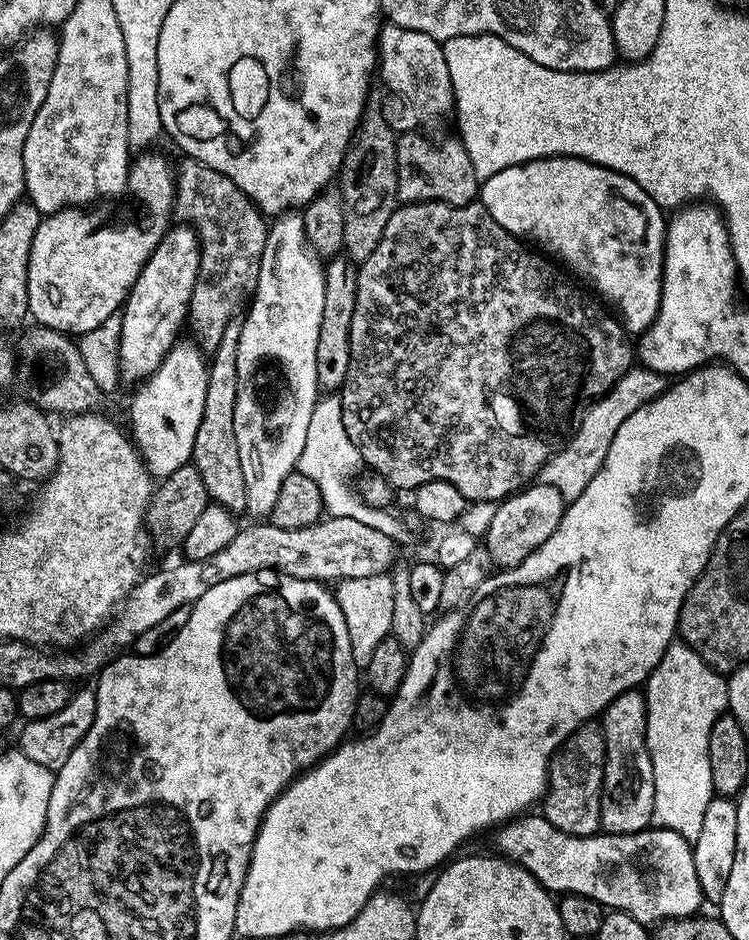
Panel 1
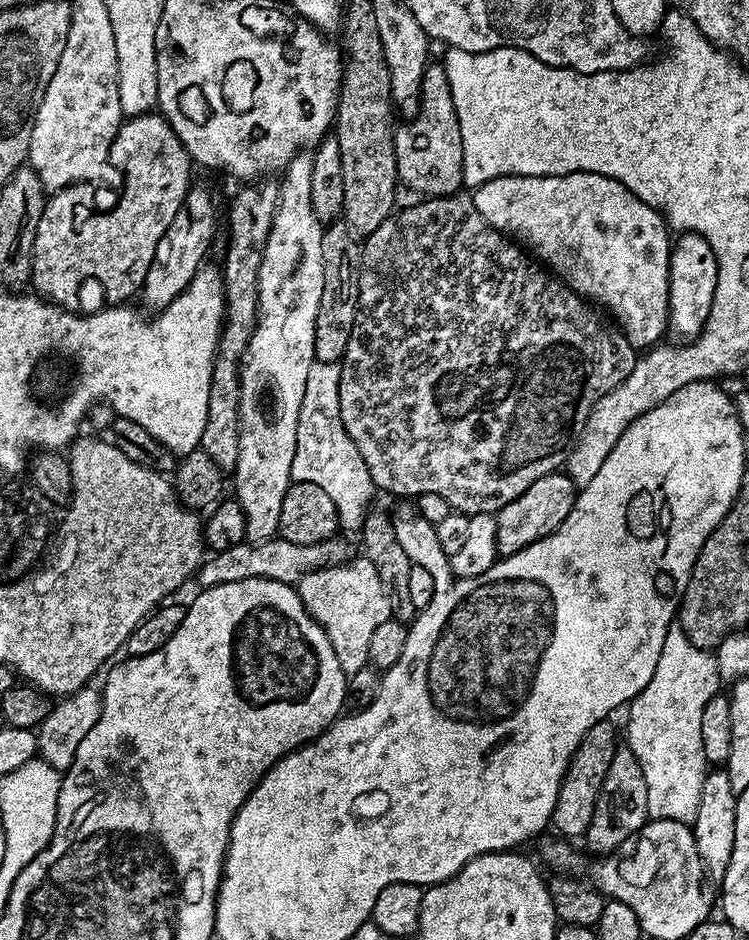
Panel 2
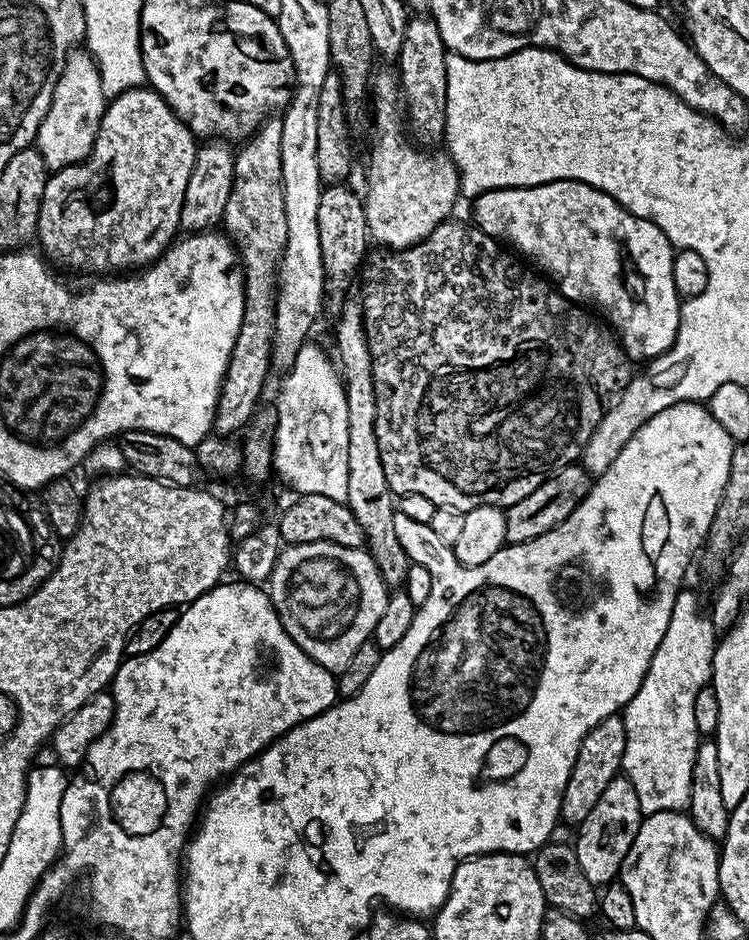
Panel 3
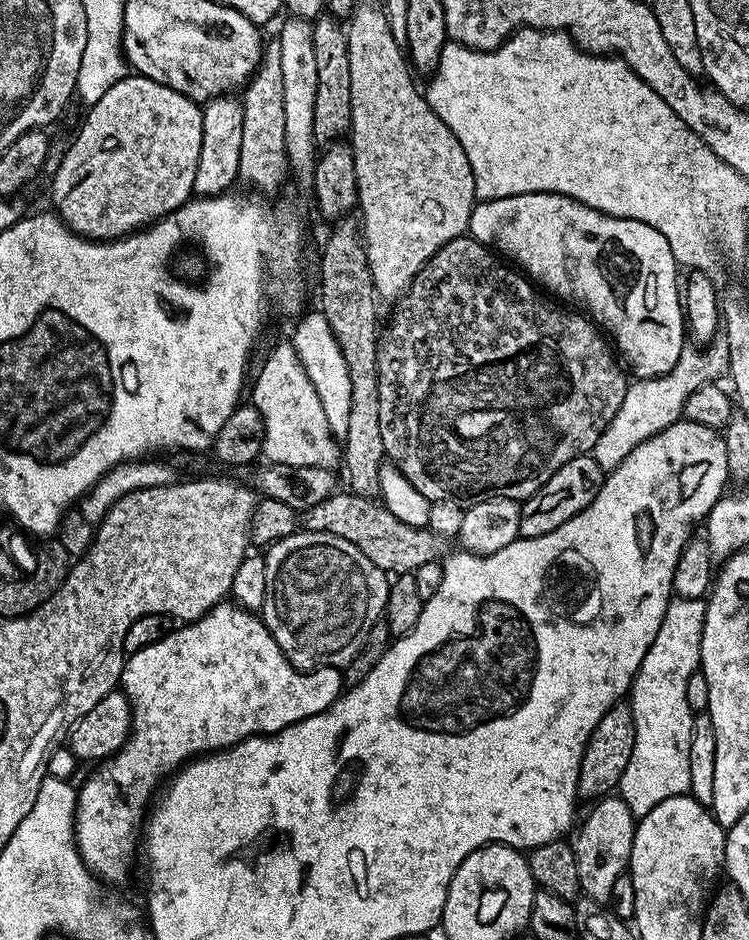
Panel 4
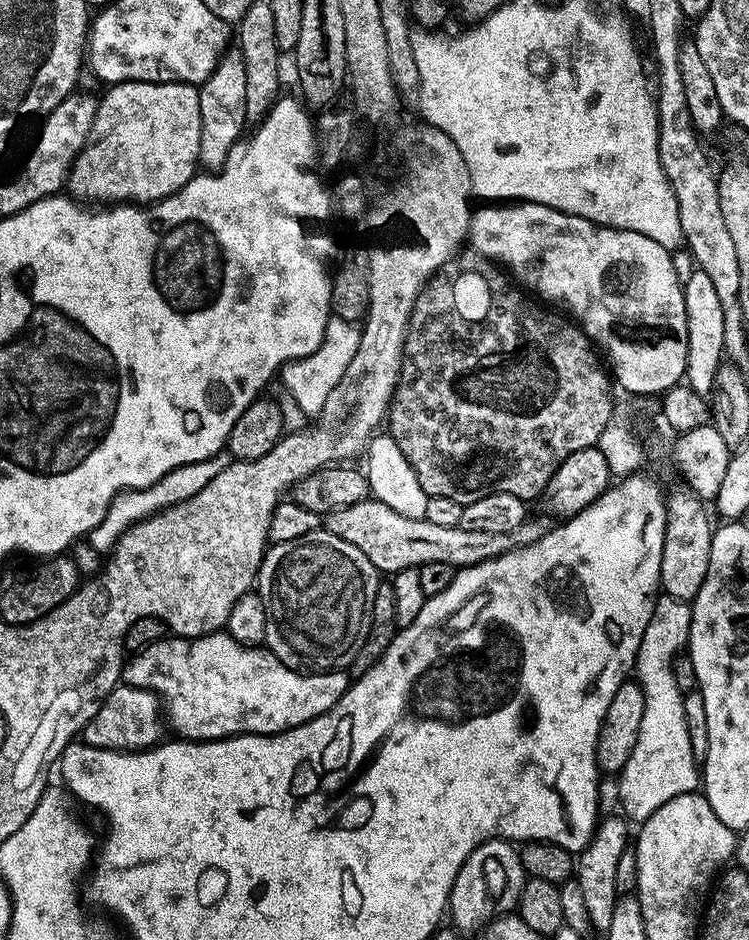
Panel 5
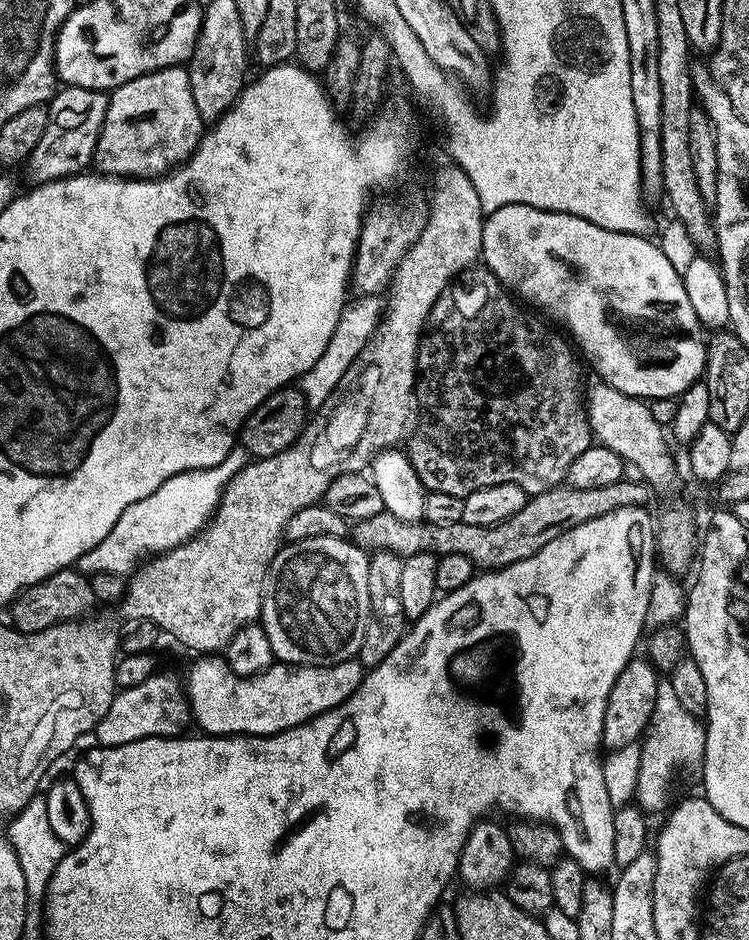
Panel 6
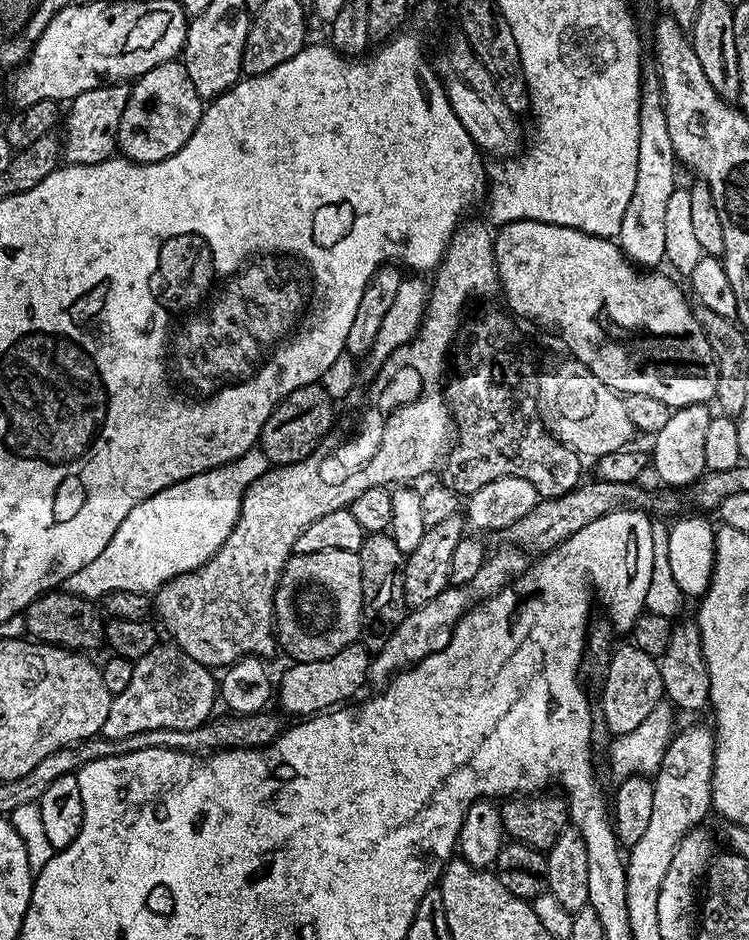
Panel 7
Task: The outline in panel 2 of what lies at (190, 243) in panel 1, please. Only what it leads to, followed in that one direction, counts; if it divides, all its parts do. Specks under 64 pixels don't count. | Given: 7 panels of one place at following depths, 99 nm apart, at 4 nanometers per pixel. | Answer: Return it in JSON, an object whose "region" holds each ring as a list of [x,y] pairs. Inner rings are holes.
{"region":[[[193,183],[182,206],[178,206],[178,214],[174,214],[174,222],[170,222],[166,234],[162,234],[162,242],[158,242],[158,250],[154,250],[154,262],[150,262],[150,270],[144,279],[142,297],[152,310],[170,306],[170,302],[190,286],[194,274],[207,261],[204,259],[215,236],[216,204],[212,201],[212,192],[204,184]]]}

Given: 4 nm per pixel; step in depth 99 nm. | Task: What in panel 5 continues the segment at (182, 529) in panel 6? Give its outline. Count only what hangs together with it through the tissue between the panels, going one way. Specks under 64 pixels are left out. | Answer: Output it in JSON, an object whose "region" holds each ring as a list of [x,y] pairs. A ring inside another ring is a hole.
{"region":[[[222,451],[216,456],[206,458],[202,462],[190,462],[186,466],[178,466],[150,486],[120,492],[110,502],[110,506],[106,510],[106,518],[102,518],[102,522],[98,522],[98,526],[94,526],[94,530],[88,533],[86,537],[87,542],[94,550],[100,553],[111,553],[116,546],[117,538],[130,525],[137,524],[140,520],[153,516],[154,513],[161,512],[162,509],[168,508],[172,504],[181,504],[183,500],[188,500],[194,494],[198,494],[198,490],[202,490],[202,486],[206,486],[206,482],[210,482],[210,478],[214,478],[216,475],[222,474],[222,470],[226,470],[229,462],[229,453]]]}

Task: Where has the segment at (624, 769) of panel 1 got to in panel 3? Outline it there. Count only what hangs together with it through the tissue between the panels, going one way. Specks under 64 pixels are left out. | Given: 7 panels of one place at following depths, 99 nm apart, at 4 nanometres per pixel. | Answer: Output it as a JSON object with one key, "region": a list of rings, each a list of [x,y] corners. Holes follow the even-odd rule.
{"region":[[[617,778],[606,786],[602,798],[595,804],[584,821],[578,825],[574,847],[578,854],[578,862],[586,878],[597,886],[607,886],[621,875],[626,854],[630,854],[630,846],[634,846],[634,838],[640,829],[642,813],[638,806],[638,794],[628,780]]]}

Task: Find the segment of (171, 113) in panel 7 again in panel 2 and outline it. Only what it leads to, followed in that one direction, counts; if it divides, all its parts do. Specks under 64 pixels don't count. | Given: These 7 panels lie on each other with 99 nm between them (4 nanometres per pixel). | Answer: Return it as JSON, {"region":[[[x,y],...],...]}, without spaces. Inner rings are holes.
{"region":[[[160,114],[125,119],[110,146],[110,160],[122,166],[124,193],[109,212],[92,212],[88,216],[84,203],[89,185],[71,184],[45,199],[42,218],[38,218],[30,284],[43,299],[61,308],[77,307],[80,287],[87,280],[100,283],[109,305],[131,301],[128,299],[143,289],[150,262],[154,262],[154,250],[158,250],[162,234],[174,222],[174,214],[178,214],[178,206],[182,206],[193,179],[192,157]]]}

